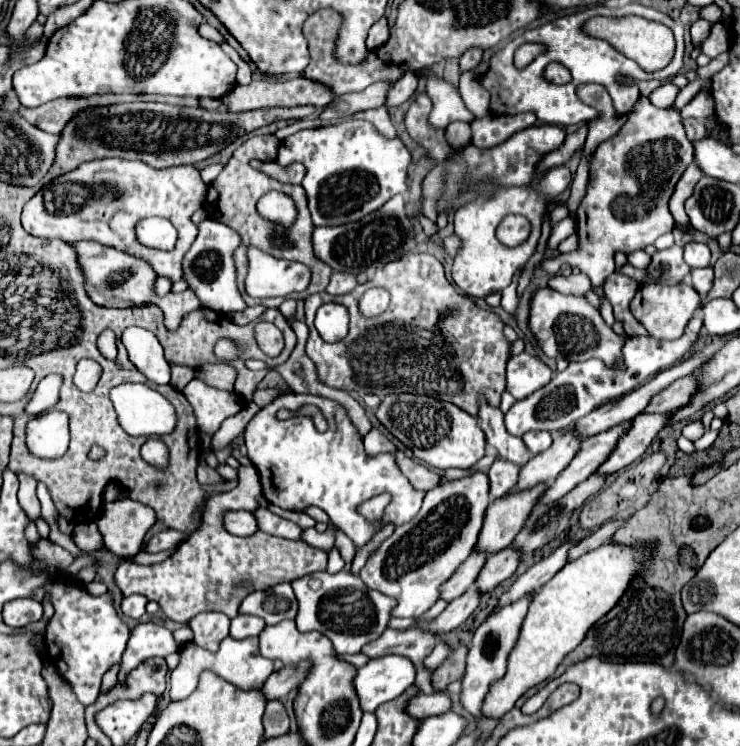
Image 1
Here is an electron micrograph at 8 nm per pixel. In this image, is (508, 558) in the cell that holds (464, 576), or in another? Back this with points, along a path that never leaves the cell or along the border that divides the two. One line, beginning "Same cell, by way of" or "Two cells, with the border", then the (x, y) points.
Two cells, with the border (474, 585), (475, 579), (478, 577), (478, 574), (480, 573), (482, 566), (484, 566), (484, 564), (486, 563), (487, 555)

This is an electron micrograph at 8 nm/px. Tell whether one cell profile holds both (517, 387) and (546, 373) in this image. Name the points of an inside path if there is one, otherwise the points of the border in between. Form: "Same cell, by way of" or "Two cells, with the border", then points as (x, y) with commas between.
Same cell, by way of (532, 382)

